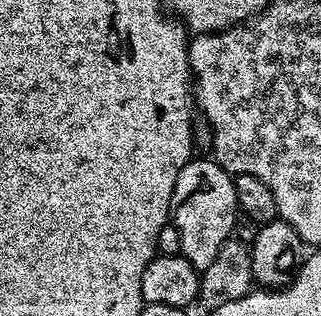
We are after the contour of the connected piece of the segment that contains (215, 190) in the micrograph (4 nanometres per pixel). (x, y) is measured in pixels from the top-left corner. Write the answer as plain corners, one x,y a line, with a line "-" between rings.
192,158
176,174
176,186
172,190
170,203
170,220
172,228
178,231
177,251
192,266
199,270
212,266
216,254
220,254
220,246
234,236
234,224
239,218
236,202
236,186
234,176
223,170
212,158
198,160

